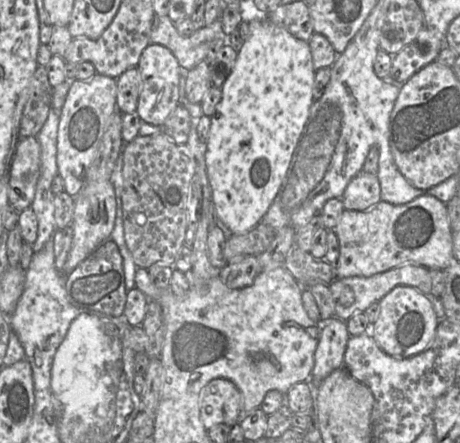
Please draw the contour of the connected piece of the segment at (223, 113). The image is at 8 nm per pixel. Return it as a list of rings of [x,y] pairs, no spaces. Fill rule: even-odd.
[[[252,20],[248,25],[249,38],[238,51],[234,67],[221,87],[221,100],[211,116],[205,153],[215,212],[234,235],[256,227],[277,195],[309,118],[316,73],[309,41],[294,37],[269,20]]]

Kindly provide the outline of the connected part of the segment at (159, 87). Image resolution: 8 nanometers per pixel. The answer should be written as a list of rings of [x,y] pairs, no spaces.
[[[149,44],[142,52],[137,68],[141,74],[141,90],[136,112],[151,125],[162,125],[179,104],[181,66],[173,53],[160,44]]]

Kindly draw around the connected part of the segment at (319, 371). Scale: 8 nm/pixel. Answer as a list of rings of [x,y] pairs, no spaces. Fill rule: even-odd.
[[[332,317],[322,322],[320,339],[314,354],[314,367],[308,380],[320,383],[334,370],[344,367],[344,354],[350,334],[346,322]]]

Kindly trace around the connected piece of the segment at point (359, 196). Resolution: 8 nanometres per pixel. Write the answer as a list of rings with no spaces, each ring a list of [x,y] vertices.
[[[359,172],[348,183],[342,197],[346,210],[368,210],[381,200],[381,188],[376,174]]]

